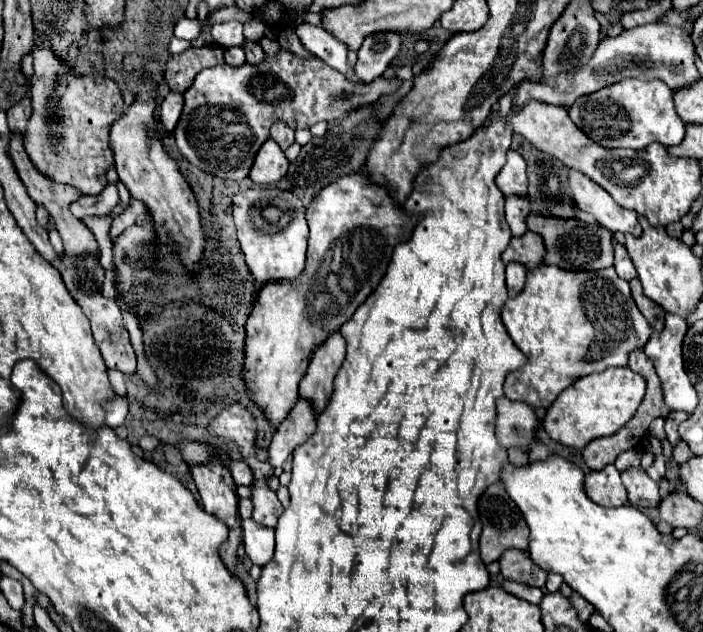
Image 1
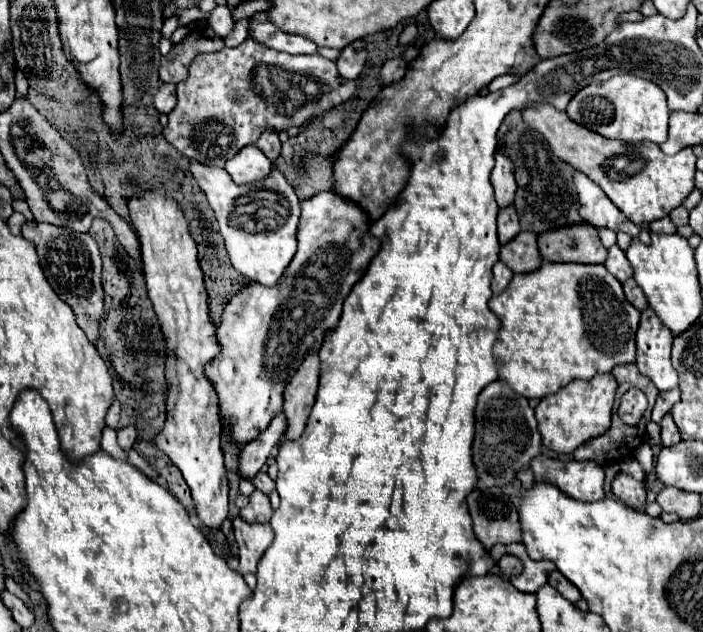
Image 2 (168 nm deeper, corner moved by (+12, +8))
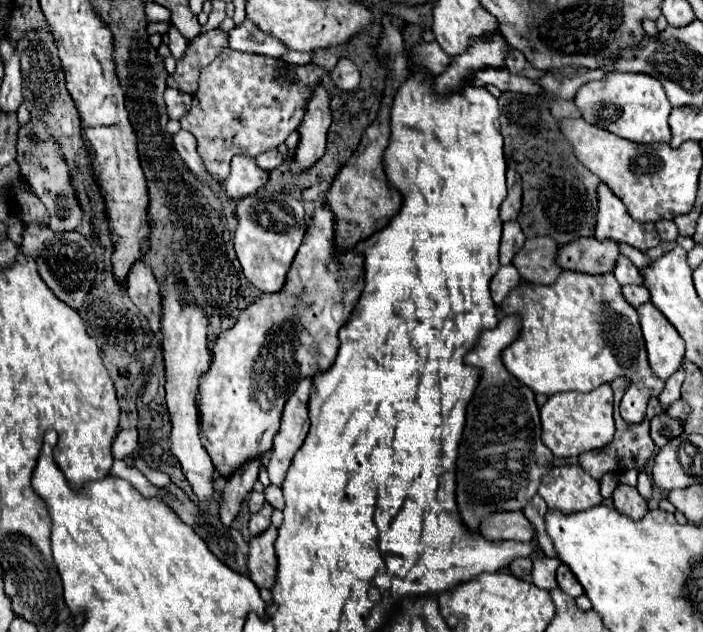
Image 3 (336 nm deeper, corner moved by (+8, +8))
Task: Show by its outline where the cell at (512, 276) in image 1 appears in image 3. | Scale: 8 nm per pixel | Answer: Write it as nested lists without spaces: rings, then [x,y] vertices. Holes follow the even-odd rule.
[[[504,265],[500,267],[500,271],[494,275],[494,279],[490,281],[490,291],[492,291],[492,299],[496,305],[500,305],[504,301],[504,297],[512,291],[512,287],[516,287],[520,283],[520,273],[516,271],[514,265]]]

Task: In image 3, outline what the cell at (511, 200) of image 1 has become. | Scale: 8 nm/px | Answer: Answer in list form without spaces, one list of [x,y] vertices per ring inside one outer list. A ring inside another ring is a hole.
[[[506,221],[504,223],[504,233],[502,233],[502,243],[500,243],[500,263],[510,263],[512,255],[524,245],[524,233],[520,229],[518,221]]]

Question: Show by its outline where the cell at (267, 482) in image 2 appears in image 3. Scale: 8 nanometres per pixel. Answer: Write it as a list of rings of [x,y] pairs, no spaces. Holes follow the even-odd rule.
[[[268,485],[264,489],[264,495],[266,495],[266,501],[274,507],[274,509],[284,509],[284,497],[282,497],[282,489],[276,487],[276,485]]]

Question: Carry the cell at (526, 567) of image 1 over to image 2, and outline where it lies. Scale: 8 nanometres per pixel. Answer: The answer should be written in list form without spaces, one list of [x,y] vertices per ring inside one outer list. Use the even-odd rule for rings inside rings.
[[[504,555],[498,561],[498,567],[500,567],[500,571],[502,571],[504,577],[514,577],[514,575],[520,575],[522,573],[522,563],[514,555]]]

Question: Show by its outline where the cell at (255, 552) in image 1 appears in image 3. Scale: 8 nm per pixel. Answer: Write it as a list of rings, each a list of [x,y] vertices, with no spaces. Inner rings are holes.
[[[270,525],[264,533],[250,537],[248,541],[248,571],[250,579],[256,583],[256,587],[270,589],[276,575],[276,553],[274,553],[274,541],[276,541],[276,527]]]

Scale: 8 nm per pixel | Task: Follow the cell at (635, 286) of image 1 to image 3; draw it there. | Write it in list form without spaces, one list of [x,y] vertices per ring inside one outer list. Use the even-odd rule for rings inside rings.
[[[624,285],[622,293],[624,293],[626,301],[632,307],[640,307],[640,305],[644,305],[644,303],[650,301],[650,293],[648,293],[648,289],[644,285]]]

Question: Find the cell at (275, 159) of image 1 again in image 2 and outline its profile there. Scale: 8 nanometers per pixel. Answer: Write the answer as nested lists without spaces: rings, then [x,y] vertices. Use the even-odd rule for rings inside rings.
[[[248,145],[240,149],[234,155],[234,159],[226,163],[224,169],[232,177],[232,181],[236,181],[238,185],[246,185],[246,183],[254,183],[268,177],[272,163],[264,153],[260,153],[256,145]]]

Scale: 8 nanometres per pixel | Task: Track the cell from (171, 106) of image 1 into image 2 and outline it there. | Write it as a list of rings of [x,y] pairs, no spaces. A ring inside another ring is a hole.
[[[162,83],[156,97],[154,97],[154,107],[160,113],[170,113],[176,107],[176,85],[174,83]]]

